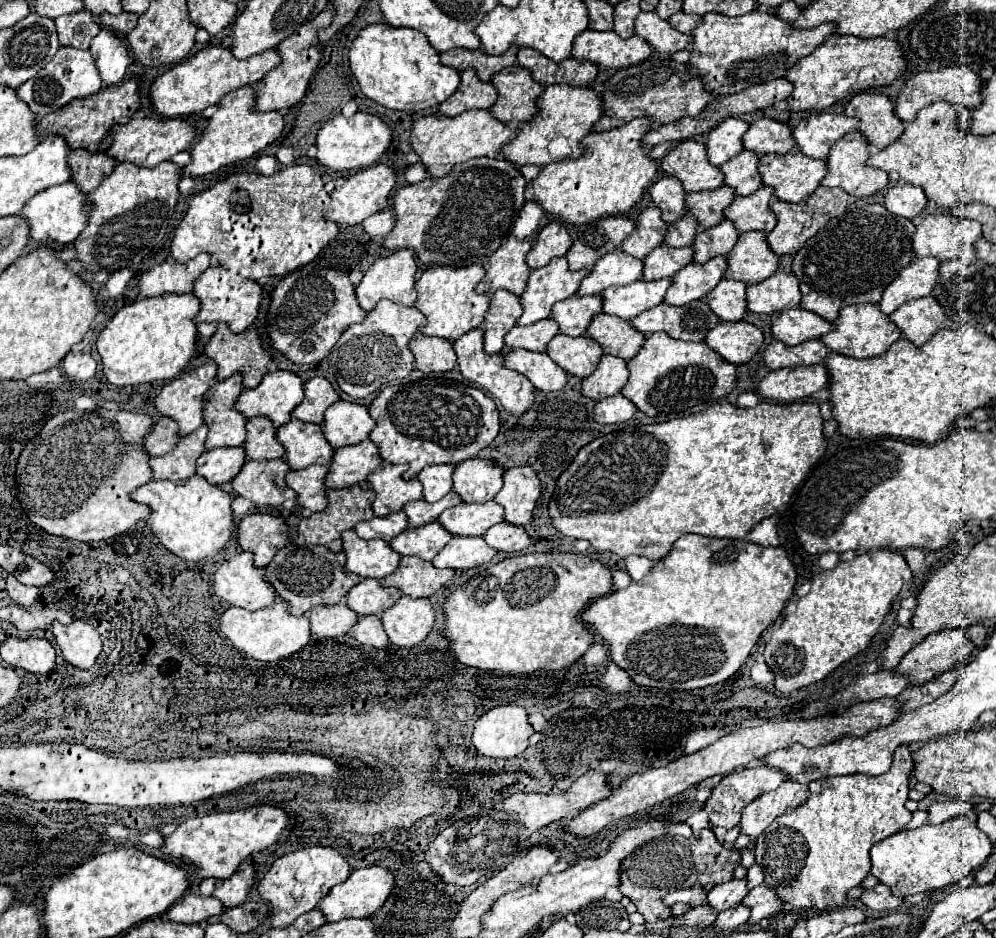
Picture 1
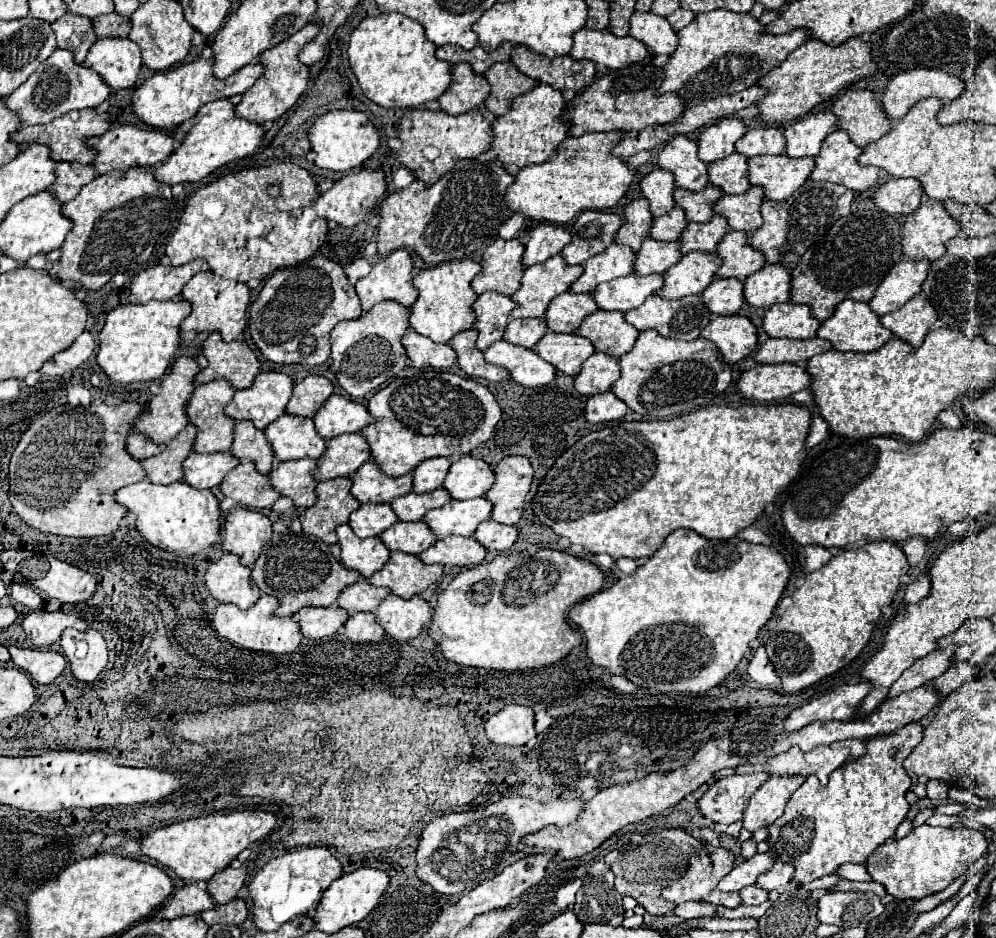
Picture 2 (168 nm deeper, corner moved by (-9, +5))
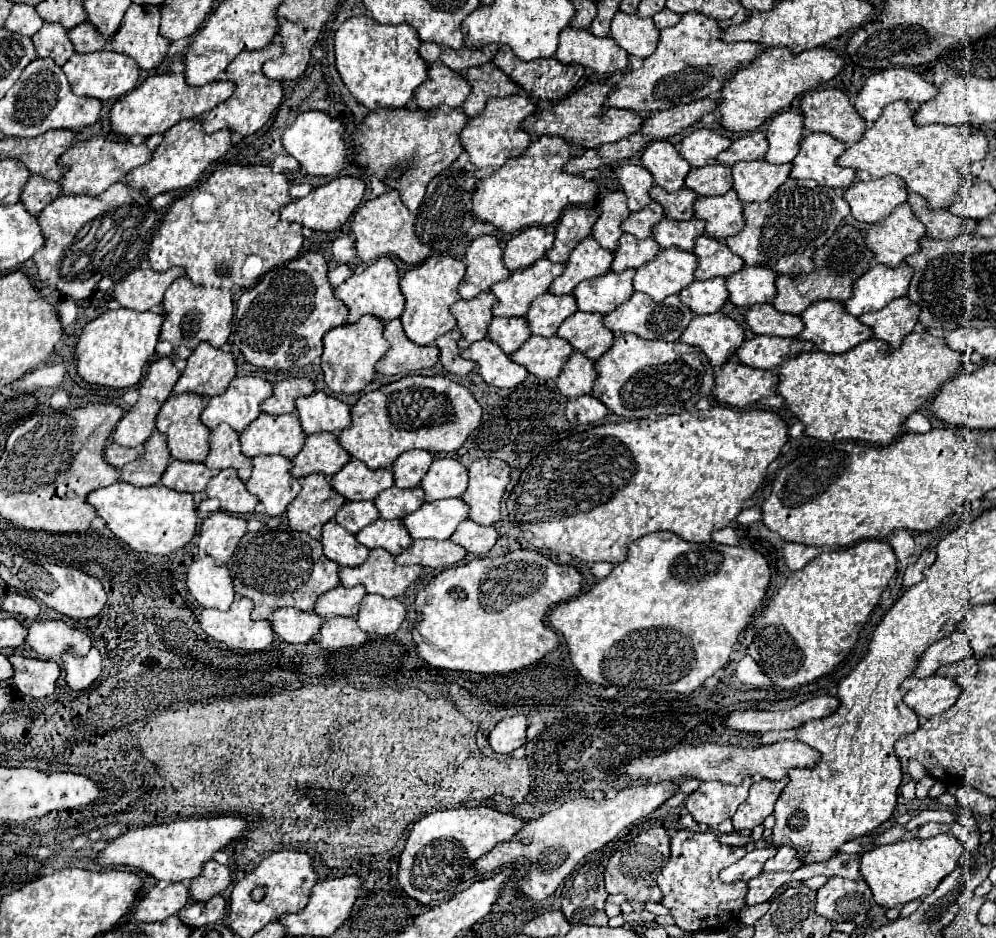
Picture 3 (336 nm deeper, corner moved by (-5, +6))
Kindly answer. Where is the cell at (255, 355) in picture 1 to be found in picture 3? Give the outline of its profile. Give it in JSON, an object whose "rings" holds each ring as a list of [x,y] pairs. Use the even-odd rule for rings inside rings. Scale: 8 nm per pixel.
{"rings":[[[208,342],[196,346],[188,356],[186,368],[172,388],[172,394],[194,392],[200,396],[218,396],[230,380],[236,376],[236,364],[232,354],[212,348]]]}

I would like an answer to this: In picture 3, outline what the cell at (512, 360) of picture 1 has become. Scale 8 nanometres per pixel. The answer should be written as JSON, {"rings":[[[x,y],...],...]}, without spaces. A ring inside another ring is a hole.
{"rings":[[[488,338],[474,342],[466,350],[460,350],[460,356],[476,362],[482,380],[498,388],[514,388],[528,376],[528,372],[522,370],[520,364],[512,362],[510,356],[506,356],[502,348]]]}

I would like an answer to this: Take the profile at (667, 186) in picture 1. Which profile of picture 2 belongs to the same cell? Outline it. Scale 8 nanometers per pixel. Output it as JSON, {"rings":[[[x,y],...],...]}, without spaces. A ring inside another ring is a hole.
{"rings":[[[656,169],[652,173],[648,173],[642,181],[640,181],[642,193],[644,197],[650,201],[650,211],[652,215],[660,217],[666,215],[676,203],[674,203],[674,177],[670,175],[670,171],[662,171]]]}

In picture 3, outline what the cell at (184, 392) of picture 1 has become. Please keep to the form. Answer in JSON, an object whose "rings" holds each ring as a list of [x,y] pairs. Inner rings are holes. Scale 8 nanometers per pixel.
{"rings":[[[158,358],[154,360],[150,366],[148,366],[148,372],[146,376],[142,378],[140,382],[140,388],[138,388],[138,402],[122,416],[122,420],[116,424],[114,428],[114,434],[112,434],[112,440],[118,442],[120,446],[124,448],[134,448],[134,446],[140,446],[148,440],[148,436],[156,430],[156,414],[158,414],[158,408],[166,402],[166,398],[172,394],[172,388],[176,384],[176,380],[180,378],[180,370],[176,370],[172,366],[172,360],[170,358]]]}

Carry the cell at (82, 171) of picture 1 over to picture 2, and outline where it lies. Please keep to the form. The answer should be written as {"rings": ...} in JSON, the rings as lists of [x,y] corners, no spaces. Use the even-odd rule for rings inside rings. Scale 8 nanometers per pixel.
{"rings":[[[60,161],[56,165],[56,181],[50,187],[50,191],[54,191],[54,195],[58,195],[58,199],[62,199],[62,203],[72,201],[78,191],[94,181],[98,177],[96,167],[94,165],[76,165],[76,163],[66,163]]]}

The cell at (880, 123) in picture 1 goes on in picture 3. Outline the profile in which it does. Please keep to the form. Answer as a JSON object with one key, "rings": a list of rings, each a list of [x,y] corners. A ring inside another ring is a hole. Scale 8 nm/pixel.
{"rings":[[[842,90],[806,92],[800,100],[800,112],[808,132],[826,132],[846,146],[858,142],[866,130],[866,122]]]}

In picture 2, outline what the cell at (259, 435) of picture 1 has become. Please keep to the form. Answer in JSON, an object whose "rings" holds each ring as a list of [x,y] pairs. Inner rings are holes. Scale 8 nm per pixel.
{"rings":[[[238,421],[230,453],[242,461],[256,463],[256,469],[268,473],[272,469],[274,453],[264,431],[256,429],[250,421]]]}

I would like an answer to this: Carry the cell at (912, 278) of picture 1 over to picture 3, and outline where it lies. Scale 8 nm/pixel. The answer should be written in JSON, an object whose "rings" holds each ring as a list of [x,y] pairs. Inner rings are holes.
{"rings":[[[878,264],[852,286],[852,296],[844,302],[844,308],[852,316],[860,316],[872,310],[880,310],[886,302],[892,302],[908,292],[908,284],[912,280],[912,270],[908,264],[898,268],[888,268]]]}

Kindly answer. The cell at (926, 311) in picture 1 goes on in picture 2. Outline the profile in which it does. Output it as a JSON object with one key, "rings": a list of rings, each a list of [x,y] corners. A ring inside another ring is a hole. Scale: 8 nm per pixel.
{"rings":[[[914,297],[904,307],[882,317],[882,325],[896,337],[908,341],[912,347],[920,347],[932,325],[938,321],[938,313],[926,297]]]}

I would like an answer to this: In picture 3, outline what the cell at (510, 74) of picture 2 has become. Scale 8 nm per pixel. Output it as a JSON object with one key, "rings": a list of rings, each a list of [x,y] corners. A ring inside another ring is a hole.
{"rings":[[[492,62],[488,64],[482,64],[482,66],[476,66],[476,68],[470,68],[464,72],[464,78],[470,82],[472,86],[472,92],[470,96],[466,98],[466,102],[462,104],[462,110],[468,118],[474,118],[478,116],[484,106],[486,106],[486,100],[488,98],[494,98],[494,96],[512,96],[512,94],[518,94],[522,92],[502,70],[498,70]]]}

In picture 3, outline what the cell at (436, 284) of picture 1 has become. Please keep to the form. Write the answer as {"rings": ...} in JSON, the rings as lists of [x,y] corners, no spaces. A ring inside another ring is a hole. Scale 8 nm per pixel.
{"rings":[[[430,256],[420,266],[408,270],[400,278],[400,290],[404,294],[406,306],[400,316],[406,336],[416,344],[432,344],[438,336],[456,328],[456,318],[450,314],[450,304],[460,300],[456,288],[464,278],[466,266],[452,256]]]}

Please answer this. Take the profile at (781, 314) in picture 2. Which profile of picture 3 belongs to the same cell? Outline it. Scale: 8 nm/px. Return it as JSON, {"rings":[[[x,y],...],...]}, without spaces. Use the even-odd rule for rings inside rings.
{"rings":[[[754,304],[746,314],[746,324],[752,328],[754,334],[766,334],[766,336],[798,336],[802,332],[802,320],[792,314],[778,312],[772,304]]]}

